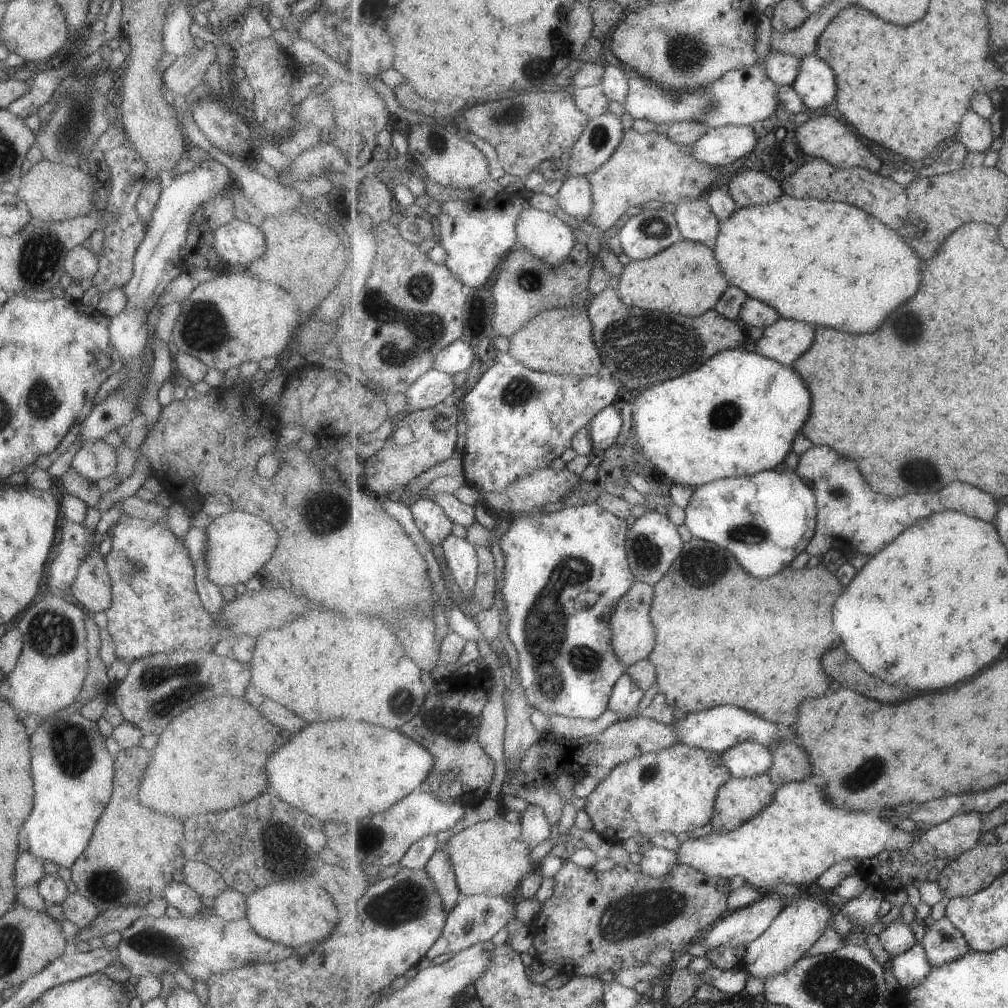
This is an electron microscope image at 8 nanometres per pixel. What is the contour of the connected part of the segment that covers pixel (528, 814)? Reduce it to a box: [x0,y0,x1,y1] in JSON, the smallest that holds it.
[521,802,551,848]

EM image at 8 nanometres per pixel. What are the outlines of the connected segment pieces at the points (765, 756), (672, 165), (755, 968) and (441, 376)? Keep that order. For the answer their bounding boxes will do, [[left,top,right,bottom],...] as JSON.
[[723,741,773,778],[584,129,717,232],[743,892,831,982],[406,369,455,411]]

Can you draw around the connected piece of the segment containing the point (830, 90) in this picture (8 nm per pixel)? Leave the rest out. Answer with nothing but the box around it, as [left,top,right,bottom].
[792,53,837,109]

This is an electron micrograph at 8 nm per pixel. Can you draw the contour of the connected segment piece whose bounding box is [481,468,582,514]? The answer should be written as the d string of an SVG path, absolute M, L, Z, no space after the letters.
M544 468L532 470L529 474L517 478L509 488L505 488L501 493L484 492L481 496L484 499L483 505L489 510L497 510L499 514L521 514L521 512L531 512L539 506L547 506L547 504L555 504L563 500L581 482L581 476L573 474L569 468L565 470Z

